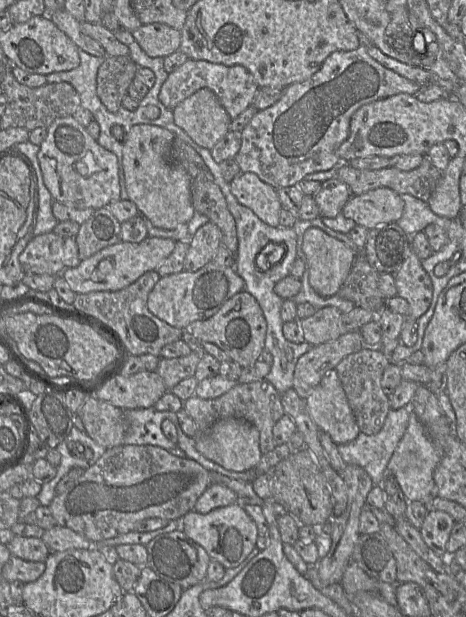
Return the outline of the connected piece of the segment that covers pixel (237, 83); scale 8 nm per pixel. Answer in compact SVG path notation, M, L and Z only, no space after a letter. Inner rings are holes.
M187 59L176 70L168 74L161 86L159 100L173 110L183 100L202 88L209 88L218 97L232 120L238 117L250 105L253 105L259 88L251 72L242 65L227 66L206 60Z

